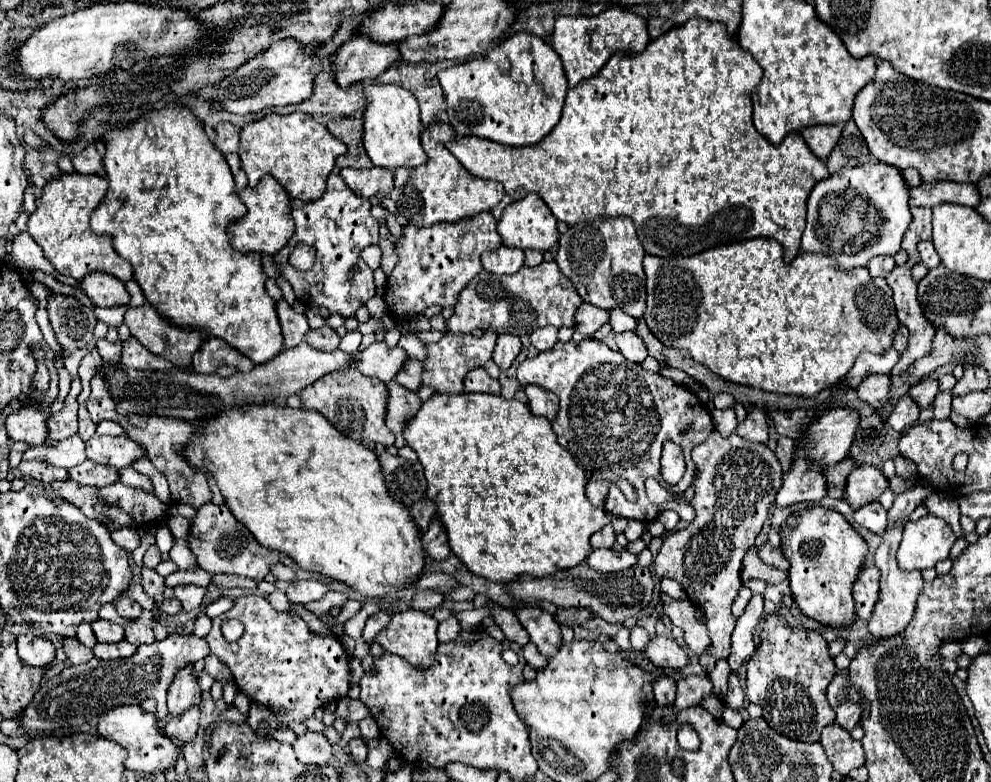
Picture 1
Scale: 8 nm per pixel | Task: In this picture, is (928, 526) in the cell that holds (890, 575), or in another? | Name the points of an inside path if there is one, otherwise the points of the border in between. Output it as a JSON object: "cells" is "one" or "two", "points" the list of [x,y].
{"cells":"two","points":[[907,519],[902,534],[902,541],[900,542],[896,558],[901,569],[907,571],[921,571]]}

